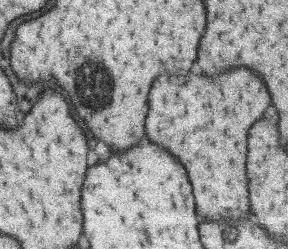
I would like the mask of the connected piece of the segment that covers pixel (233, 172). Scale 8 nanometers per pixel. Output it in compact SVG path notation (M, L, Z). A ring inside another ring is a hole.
M192 68L188 76L158 76L148 94L148 114L146 114L146 138L166 152L170 152L186 170L188 180L192 184L192 196L196 204L196 212L206 220L224 220L224 218L240 218L244 220L248 214L248 198L246 198L246 176L244 176L244 156L246 156L246 132L248 128L262 118L268 108L268 92L262 86L262 80L256 72L246 68L234 68L222 72L220 76L206 78L198 76L198 70Z

